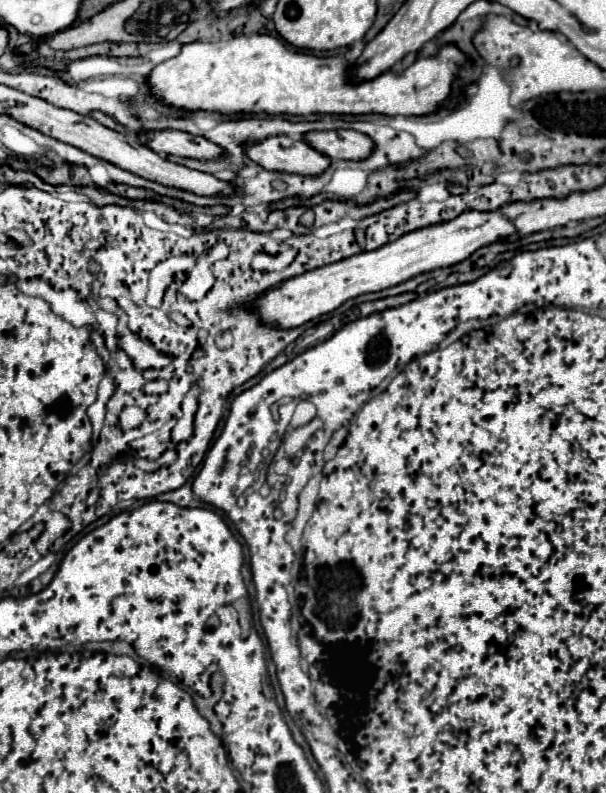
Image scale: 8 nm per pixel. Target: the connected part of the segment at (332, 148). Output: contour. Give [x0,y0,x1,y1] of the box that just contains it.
[304,130,372,160]

